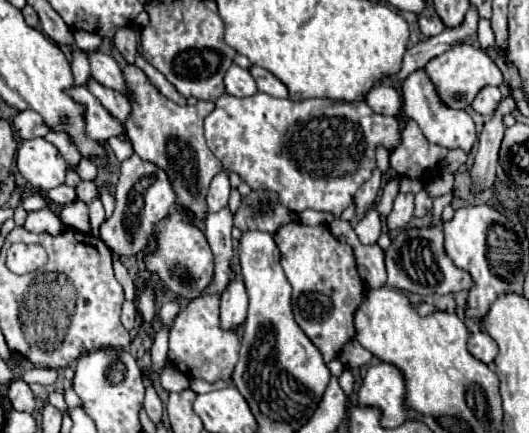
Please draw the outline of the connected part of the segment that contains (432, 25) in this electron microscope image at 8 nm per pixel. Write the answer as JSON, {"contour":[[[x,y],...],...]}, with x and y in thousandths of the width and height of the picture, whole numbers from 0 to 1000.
{"contour":[[[796,37],[792,42],[792,69],[796,69],[800,83],[815,88],[815,83],[834,79],[841,69],[841,60],[837,60],[837,51],[834,51],[830,37]]]}

